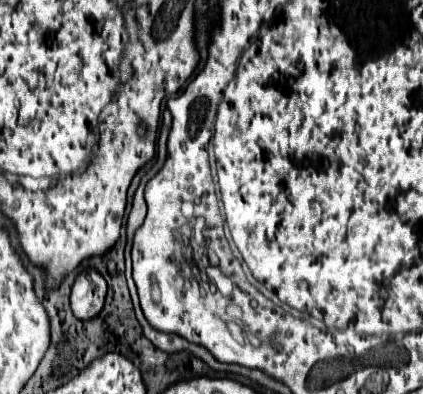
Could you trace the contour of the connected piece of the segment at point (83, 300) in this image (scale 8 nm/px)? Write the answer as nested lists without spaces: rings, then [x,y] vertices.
[[[94,270],[82,272],[76,278],[70,294],[74,316],[78,316],[80,320],[92,320],[92,316],[96,316],[102,310],[104,300],[106,300],[104,278]]]

